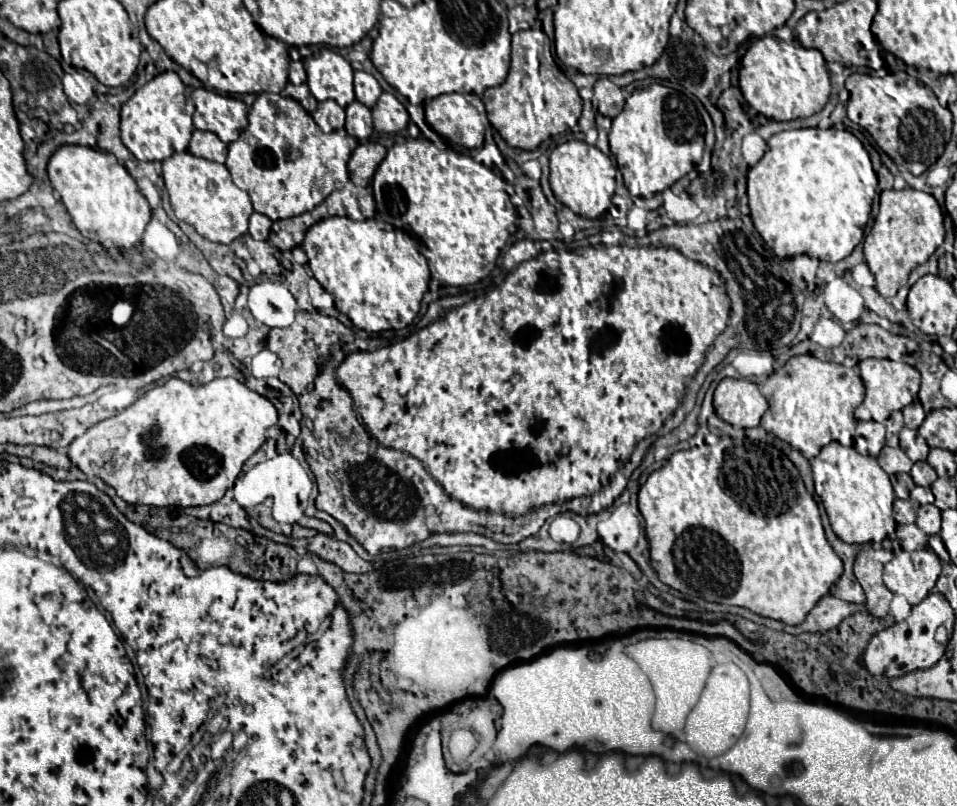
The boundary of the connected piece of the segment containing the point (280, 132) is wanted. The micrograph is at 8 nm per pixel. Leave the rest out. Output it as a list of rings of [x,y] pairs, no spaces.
[[[262,92],[250,108],[248,128],[240,134],[236,142],[228,146],[226,168],[230,170],[232,182],[250,194],[254,210],[276,222],[310,212],[320,202],[324,202],[330,192],[342,188],[348,182],[348,160],[356,146],[358,140],[346,134],[346,130],[334,130],[330,134],[324,134],[312,120],[312,116],[294,98]]]

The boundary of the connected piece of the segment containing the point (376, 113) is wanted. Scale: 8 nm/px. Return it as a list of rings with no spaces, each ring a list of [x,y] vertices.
[[[382,92],[376,106],[372,108],[372,116],[374,116],[374,128],[378,132],[388,132],[388,134],[400,132],[402,128],[406,128],[410,120],[406,108],[396,100],[396,96],[388,92]]]

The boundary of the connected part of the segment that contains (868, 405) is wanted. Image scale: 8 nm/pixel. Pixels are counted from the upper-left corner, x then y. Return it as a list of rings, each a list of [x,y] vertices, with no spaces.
[[[868,358],[868,360],[862,360],[858,364],[858,368],[860,368],[862,382],[866,386],[866,398],[854,412],[854,417],[857,420],[874,420],[884,423],[884,420],[892,412],[902,410],[904,406],[908,406],[920,390],[920,372],[914,366],[908,366],[904,362]]]

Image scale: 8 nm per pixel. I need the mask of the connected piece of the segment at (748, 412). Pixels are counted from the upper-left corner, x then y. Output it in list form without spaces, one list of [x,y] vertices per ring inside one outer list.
[[[724,378],[714,392],[714,410],[734,428],[754,428],[768,410],[768,402],[754,382]]]

